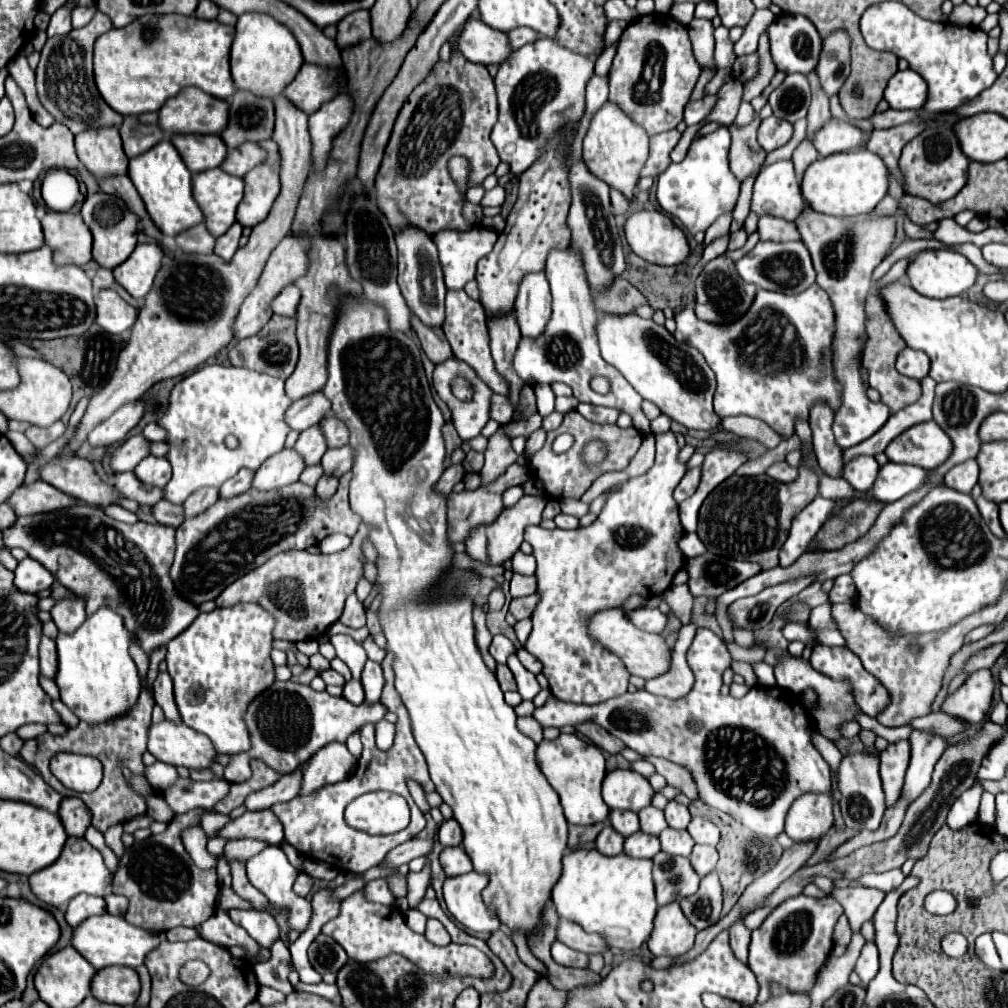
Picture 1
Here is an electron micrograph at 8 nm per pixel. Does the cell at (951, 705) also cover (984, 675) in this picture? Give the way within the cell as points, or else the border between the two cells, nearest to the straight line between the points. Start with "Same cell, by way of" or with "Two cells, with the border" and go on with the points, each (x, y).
Same cell, by way of (981, 692)

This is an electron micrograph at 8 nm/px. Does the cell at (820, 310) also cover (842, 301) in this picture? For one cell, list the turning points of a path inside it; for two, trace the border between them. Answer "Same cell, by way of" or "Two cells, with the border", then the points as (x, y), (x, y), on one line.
Two cells, with the border (815, 283), (822, 290), (826, 291), (826, 294), (828, 294), (832, 301), (835, 314), (835, 334), (832, 340), (833, 375), (841, 387)

